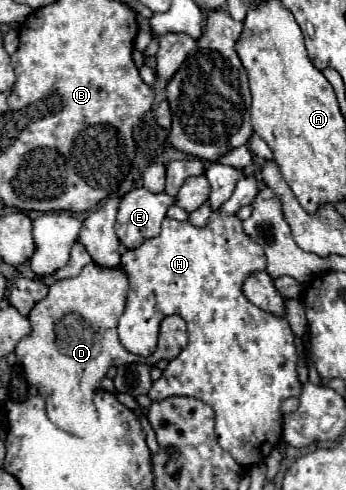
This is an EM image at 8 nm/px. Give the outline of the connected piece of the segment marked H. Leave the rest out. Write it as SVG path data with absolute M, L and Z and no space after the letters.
M241 178L233 196L215 212L211 212L209 222L203 228L191 222L179 222L175 218L165 218L161 234L147 238L141 246L129 248L121 254L121 268L129 278L129 294L123 314L119 316L119 340L125 350L149 356L157 346L157 332L163 318L179 314L187 322L189 344L181 350L177 358L169 362L163 370L161 384L153 384L149 390L151 400L165 400L171 396L191 396L203 400L215 410L215 432L219 446L229 452L243 468L261 464L263 458L281 440L281 404L291 396L301 394L301 384L297 382L295 370L295 336L287 322L281 322L269 312L259 310L243 294L243 282L253 274L267 268L265 250L253 242L243 232L243 222L237 212L247 206L257 196L255 178Z

